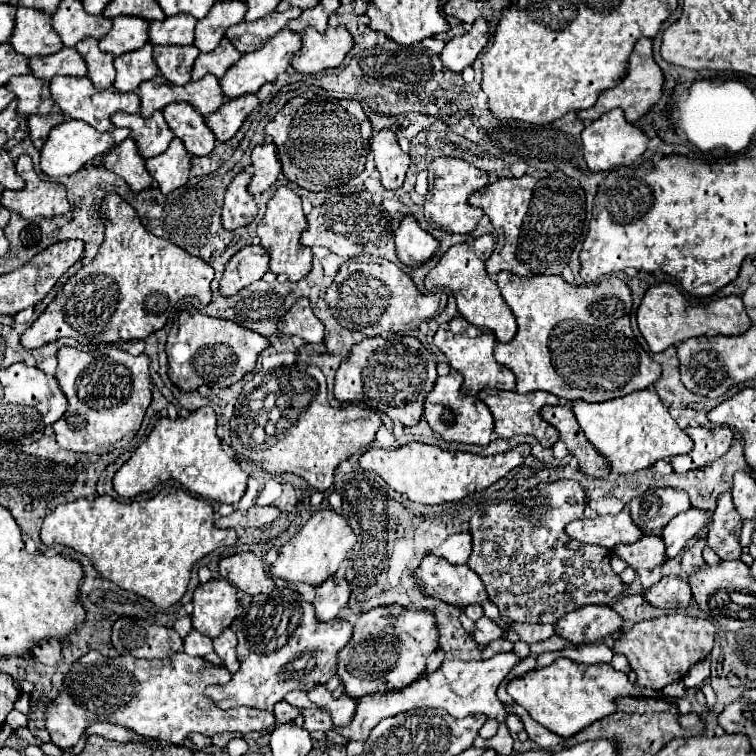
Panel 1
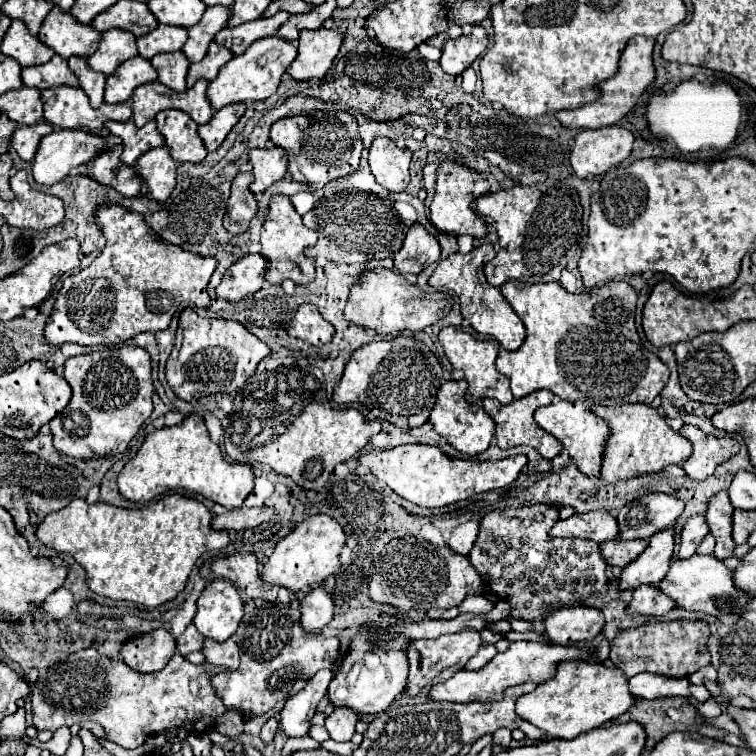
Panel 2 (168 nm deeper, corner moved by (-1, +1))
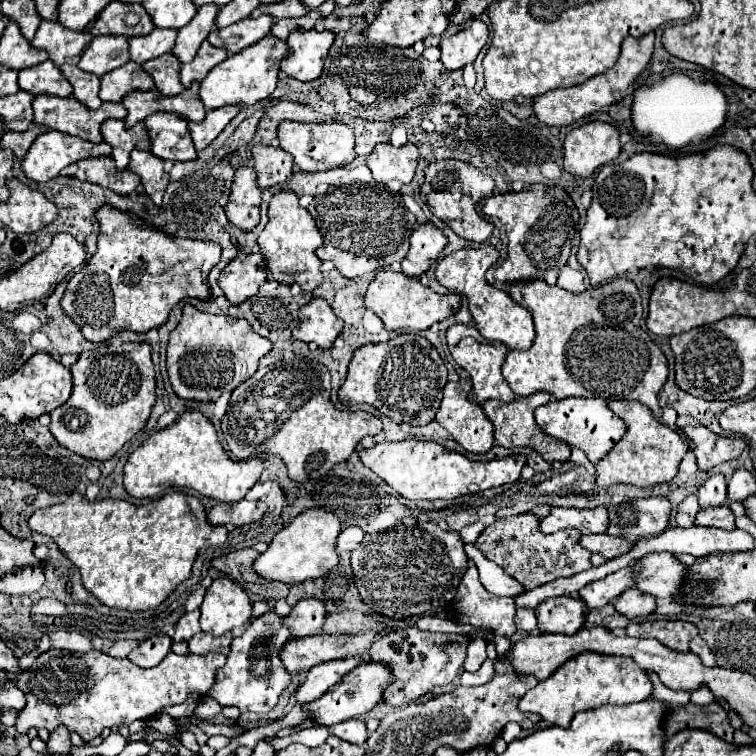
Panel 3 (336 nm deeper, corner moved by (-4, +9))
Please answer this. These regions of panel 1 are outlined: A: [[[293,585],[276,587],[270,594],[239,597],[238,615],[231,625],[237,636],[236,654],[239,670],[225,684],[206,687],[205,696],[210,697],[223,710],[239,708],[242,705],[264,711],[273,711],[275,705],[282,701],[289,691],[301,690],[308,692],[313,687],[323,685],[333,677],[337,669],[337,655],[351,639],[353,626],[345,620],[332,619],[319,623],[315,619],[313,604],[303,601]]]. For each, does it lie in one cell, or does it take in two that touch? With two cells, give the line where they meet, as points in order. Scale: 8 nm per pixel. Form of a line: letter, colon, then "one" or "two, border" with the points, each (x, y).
A: one

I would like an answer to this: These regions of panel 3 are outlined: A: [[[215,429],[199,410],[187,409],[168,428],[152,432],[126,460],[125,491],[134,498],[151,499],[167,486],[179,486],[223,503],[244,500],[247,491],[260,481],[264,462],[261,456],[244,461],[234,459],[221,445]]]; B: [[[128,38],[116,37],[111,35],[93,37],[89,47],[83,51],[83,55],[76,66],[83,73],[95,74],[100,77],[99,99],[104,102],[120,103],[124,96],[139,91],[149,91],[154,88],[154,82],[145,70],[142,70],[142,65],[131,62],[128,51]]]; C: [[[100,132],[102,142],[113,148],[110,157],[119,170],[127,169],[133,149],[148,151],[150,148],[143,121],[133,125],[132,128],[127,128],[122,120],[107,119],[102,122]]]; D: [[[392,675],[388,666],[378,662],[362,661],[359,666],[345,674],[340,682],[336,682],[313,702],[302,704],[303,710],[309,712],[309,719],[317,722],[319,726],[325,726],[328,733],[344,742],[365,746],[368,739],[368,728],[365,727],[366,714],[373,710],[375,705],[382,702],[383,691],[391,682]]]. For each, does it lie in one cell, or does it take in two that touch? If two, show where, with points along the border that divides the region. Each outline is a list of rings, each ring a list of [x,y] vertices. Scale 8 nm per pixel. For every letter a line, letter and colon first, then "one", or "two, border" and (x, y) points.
A: one
B: two, border (129, 61), (114, 69), (100, 77)
C: one
D: two, border (362, 718), (359, 716), (351, 717), (331, 725), (328, 729)

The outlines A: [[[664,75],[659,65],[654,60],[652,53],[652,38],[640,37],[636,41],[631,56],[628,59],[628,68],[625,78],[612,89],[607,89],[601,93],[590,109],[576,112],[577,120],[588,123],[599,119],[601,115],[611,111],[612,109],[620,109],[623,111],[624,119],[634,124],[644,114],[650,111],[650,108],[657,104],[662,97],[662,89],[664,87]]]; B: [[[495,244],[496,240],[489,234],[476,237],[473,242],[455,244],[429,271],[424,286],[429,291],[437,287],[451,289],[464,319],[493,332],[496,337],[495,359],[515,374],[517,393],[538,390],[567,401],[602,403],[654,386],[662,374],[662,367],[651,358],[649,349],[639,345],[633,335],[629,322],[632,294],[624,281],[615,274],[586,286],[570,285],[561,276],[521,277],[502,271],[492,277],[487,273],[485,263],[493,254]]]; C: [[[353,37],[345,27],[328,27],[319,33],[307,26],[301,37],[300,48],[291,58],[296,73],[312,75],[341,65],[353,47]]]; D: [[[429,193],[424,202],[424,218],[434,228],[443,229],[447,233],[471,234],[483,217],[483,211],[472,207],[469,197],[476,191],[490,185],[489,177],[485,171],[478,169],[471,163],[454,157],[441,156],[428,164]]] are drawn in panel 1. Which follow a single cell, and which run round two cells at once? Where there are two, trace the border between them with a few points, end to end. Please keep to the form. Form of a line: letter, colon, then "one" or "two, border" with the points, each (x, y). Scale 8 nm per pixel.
A: one
B: two, border (493, 277), (504, 302), (514, 316), (517, 327), (516, 332), (507, 342), (496, 342)
C: one
D: one

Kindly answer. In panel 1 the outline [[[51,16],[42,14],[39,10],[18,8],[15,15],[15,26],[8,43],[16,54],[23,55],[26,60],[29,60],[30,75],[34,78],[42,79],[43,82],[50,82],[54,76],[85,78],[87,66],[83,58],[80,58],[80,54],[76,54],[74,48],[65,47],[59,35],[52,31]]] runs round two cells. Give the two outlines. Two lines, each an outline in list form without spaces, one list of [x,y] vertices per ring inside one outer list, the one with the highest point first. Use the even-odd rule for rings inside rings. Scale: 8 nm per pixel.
[[[18,8],[15,26],[8,40],[12,50],[30,60],[43,58],[63,49],[59,35],[52,31],[51,16],[42,14],[39,10]]]
[[[65,47],[52,55],[43,58],[32,58],[29,60],[30,75],[50,82],[54,76],[68,76],[70,78],[85,78],[87,66],[84,64],[80,54],[76,54],[74,48]]]

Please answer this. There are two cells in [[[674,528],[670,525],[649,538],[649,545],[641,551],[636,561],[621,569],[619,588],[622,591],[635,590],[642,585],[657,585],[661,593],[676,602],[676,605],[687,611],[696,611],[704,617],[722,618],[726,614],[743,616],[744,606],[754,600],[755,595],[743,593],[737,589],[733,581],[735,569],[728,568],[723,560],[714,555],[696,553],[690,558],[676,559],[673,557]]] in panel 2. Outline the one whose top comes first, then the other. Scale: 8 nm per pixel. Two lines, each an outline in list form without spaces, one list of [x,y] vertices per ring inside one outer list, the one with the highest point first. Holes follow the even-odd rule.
[[[670,525],[649,538],[649,545],[636,561],[621,569],[619,588],[622,591],[635,590],[642,585],[657,585],[665,578],[673,559],[674,534],[673,525]]]
[[[696,553],[685,559],[673,557],[665,578],[657,582],[657,589],[672,598],[676,605],[687,611],[699,612],[704,617],[719,619],[726,614],[742,617],[744,606],[750,604],[755,595],[737,589],[733,581],[734,573],[735,569],[728,568],[723,560],[718,560],[714,555]]]

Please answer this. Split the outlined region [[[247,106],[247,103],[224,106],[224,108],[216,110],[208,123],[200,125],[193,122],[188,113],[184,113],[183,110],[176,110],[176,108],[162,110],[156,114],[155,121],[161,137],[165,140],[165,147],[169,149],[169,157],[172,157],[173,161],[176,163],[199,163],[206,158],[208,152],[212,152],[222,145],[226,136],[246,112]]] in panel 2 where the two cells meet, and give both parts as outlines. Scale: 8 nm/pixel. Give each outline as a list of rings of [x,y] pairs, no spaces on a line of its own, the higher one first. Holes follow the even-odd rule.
[[[247,103],[224,106],[224,108],[216,110],[208,123],[198,125],[198,135],[207,146],[208,152],[212,152],[222,145],[226,136],[246,112],[247,106]]]
[[[176,108],[162,110],[156,114],[155,121],[161,137],[165,140],[165,147],[169,149],[169,157],[172,157],[173,161],[176,163],[199,163],[206,158],[208,150],[200,135],[198,135],[199,124],[193,122],[188,113],[184,113],[183,110],[176,110]]]

